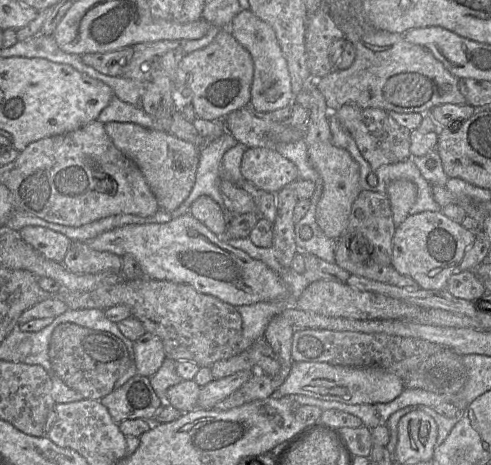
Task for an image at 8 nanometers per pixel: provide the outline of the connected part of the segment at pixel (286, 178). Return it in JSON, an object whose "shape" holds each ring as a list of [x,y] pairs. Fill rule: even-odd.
{"shape":[[[264,147],[247,148],[241,159],[240,171],[244,180],[274,194],[300,179],[293,162],[275,149]]]}

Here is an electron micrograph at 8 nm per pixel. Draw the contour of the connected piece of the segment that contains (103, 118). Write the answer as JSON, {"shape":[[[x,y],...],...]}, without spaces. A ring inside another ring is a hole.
{"shape":[[[115,95],[101,111],[97,120],[104,125],[108,122],[126,122],[139,124],[146,128],[155,128],[154,118],[146,114],[139,105],[121,101]]]}

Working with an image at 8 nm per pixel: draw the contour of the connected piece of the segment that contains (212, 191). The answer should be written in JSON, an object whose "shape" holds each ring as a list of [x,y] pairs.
{"shape":[[[224,132],[215,138],[207,140],[207,144],[200,149],[195,184],[183,203],[170,212],[172,218],[189,213],[192,203],[201,196],[211,197],[221,206],[224,212],[227,209],[229,214],[237,215],[232,213],[227,206],[225,207],[220,191],[220,183],[222,180],[223,155],[238,141],[229,132]]]}

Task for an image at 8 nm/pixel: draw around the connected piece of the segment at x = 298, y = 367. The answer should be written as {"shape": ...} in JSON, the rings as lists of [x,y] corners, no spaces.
{"shape":[[[295,361],[291,365],[287,378],[272,397],[305,395],[356,405],[387,403],[397,398],[403,390],[403,381],[395,373],[379,366],[348,367],[326,362]]]}

